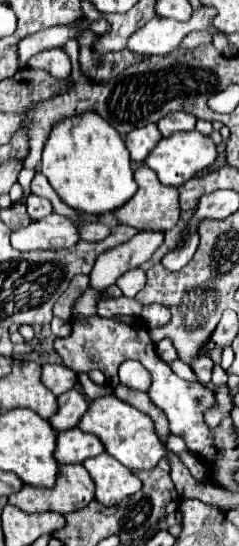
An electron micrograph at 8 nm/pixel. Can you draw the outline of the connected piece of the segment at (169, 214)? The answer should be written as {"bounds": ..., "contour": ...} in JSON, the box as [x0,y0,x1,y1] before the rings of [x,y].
{"bounds":[114,166,180,232],"contour":[[[140,166],[134,172],[134,180],[138,184],[138,192],[130,198],[130,202],[126,202],[122,208],[118,208],[118,212],[114,212],[114,216],[122,224],[134,226],[136,230],[162,230],[162,232],[172,230],[180,218],[178,190],[170,188],[170,186],[162,186],[158,176],[148,166]]]}

